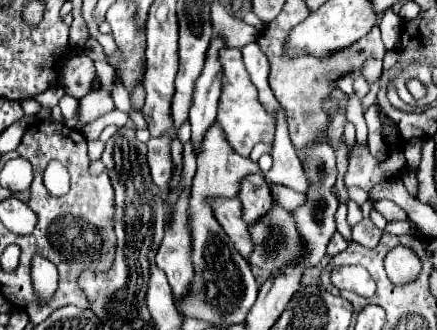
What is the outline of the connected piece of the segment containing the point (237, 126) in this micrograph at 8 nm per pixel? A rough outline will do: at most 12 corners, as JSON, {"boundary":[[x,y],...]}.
{"boundary":[[223,49],[217,121],[239,155],[273,143],[239,49]]}

